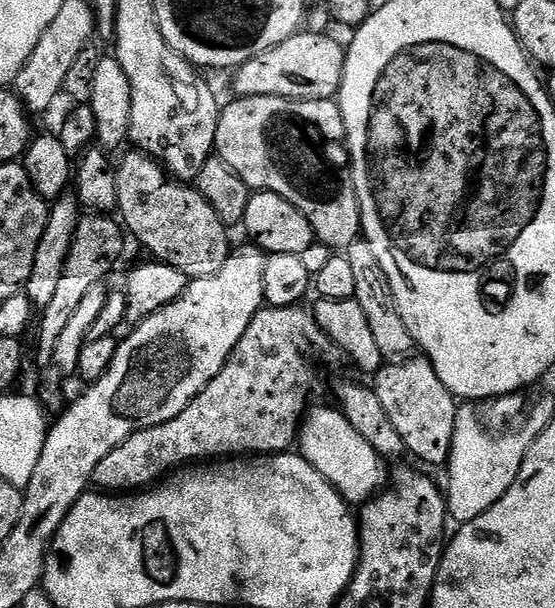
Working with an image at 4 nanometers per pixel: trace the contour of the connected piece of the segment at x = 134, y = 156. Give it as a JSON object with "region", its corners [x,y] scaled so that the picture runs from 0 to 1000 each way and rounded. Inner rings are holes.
{"region":[[[236,245],[222,263],[213,263],[207,289],[214,332],[213,359],[220,372],[234,385],[238,382],[241,390],[274,418],[270,419],[274,424],[324,442],[342,461],[368,459],[398,446],[416,414],[411,390],[414,385],[398,363],[398,357],[384,350],[384,337],[377,337],[377,331],[369,331],[369,324],[362,324],[362,317],[351,313],[350,306],[303,288],[294,270],[279,266],[270,255],[259,255],[249,245]]]}

